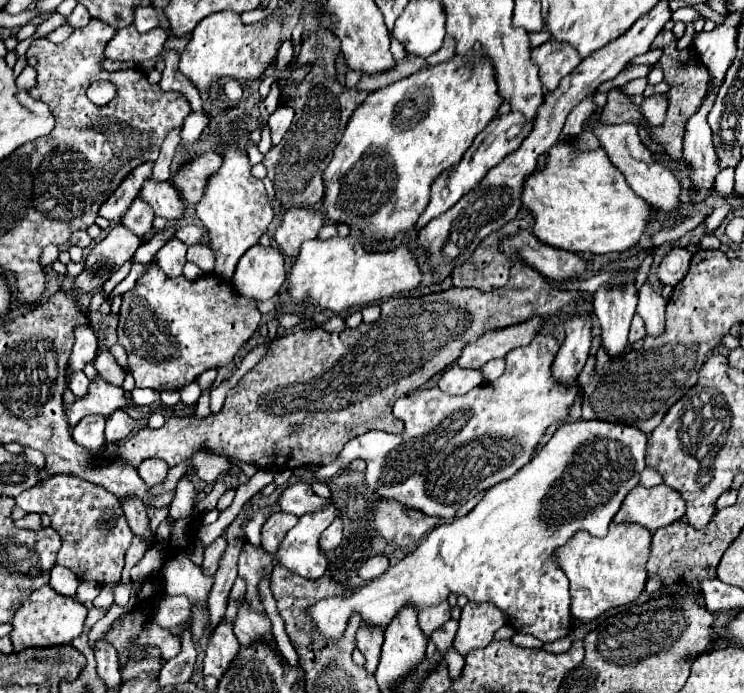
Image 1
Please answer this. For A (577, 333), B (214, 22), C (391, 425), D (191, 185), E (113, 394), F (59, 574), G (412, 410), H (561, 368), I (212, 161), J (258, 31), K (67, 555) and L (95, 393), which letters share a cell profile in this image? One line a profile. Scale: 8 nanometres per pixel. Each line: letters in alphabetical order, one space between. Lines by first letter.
A H
B J
C
D I
E L
F
G
K

